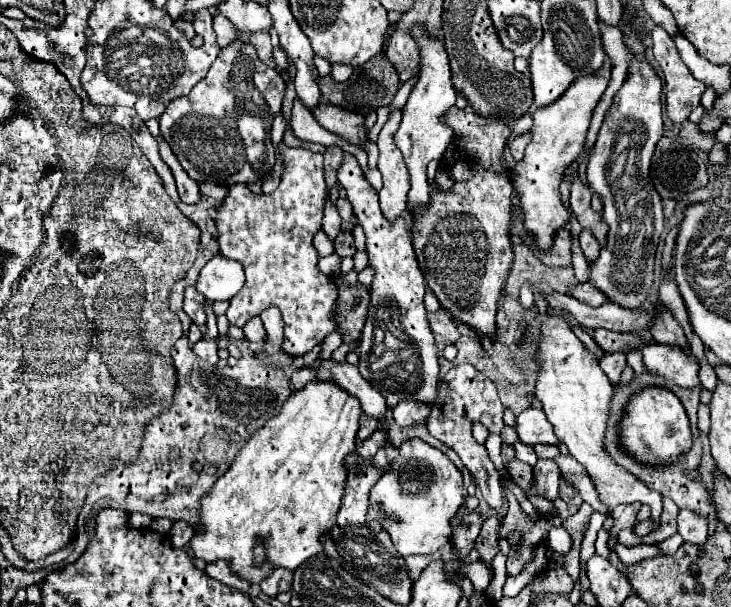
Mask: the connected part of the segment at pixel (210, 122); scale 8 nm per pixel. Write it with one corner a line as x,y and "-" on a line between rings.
235,39
219,51
207,77
187,97
167,105
159,117
161,137
171,145
187,175
199,183
211,181
223,187
255,183
257,173
251,169
251,163
263,159
263,139
271,129
273,117
281,111
283,93
285,81
281,75
259,61
253,45

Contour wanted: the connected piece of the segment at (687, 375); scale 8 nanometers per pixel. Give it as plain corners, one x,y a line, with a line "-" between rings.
651,343
641,349
643,363
651,373
657,373
665,379
675,381
681,387
699,385
699,361
685,349
675,345

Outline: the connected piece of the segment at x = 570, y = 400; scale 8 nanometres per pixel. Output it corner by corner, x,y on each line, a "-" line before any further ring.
545,313
541,317
541,339
533,357
541,367
535,383
535,395
543,403
543,411
555,427
555,435
559,437
559,441
567,445
569,453
591,475
591,481
599,491
601,501
609,509
621,503
647,503
651,505
651,517
655,519
655,525
659,525
663,497
657,491
645,487
631,473
615,465
613,459
601,447
607,427
607,411
613,395
613,385
609,383
607,375
599,369
597,357
575,337
567,317
551,313

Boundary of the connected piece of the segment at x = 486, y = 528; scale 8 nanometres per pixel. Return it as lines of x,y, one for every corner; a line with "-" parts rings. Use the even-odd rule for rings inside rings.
497,515
489,517
489,519
483,523
481,533
479,533
477,541
475,541
475,549
479,551
481,561
483,561
487,567
491,567
493,557
499,553
499,529
501,529
501,525
503,525
503,519
501,519
501,517
497,517

